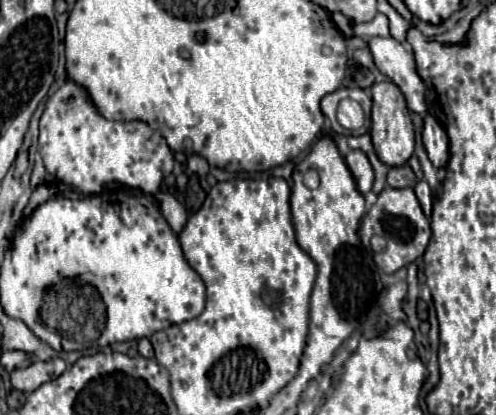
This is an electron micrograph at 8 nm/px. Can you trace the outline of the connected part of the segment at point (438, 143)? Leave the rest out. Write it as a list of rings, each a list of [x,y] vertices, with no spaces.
[[[423,117],[423,145],[427,149],[427,155],[435,167],[443,167],[449,157],[449,139],[445,129],[431,117]]]

